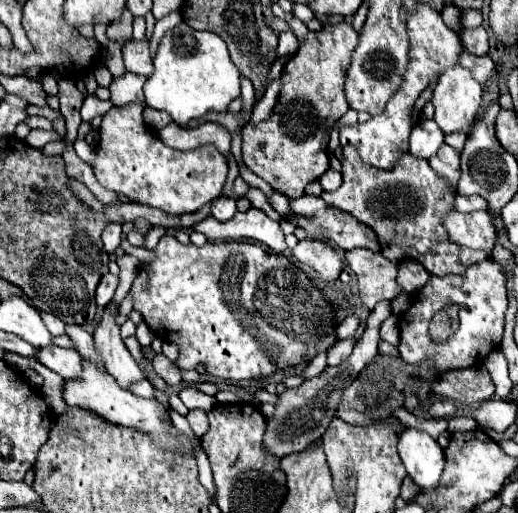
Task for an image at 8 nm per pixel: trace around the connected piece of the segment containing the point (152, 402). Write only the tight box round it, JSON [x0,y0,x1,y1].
[63,359,179,449]

